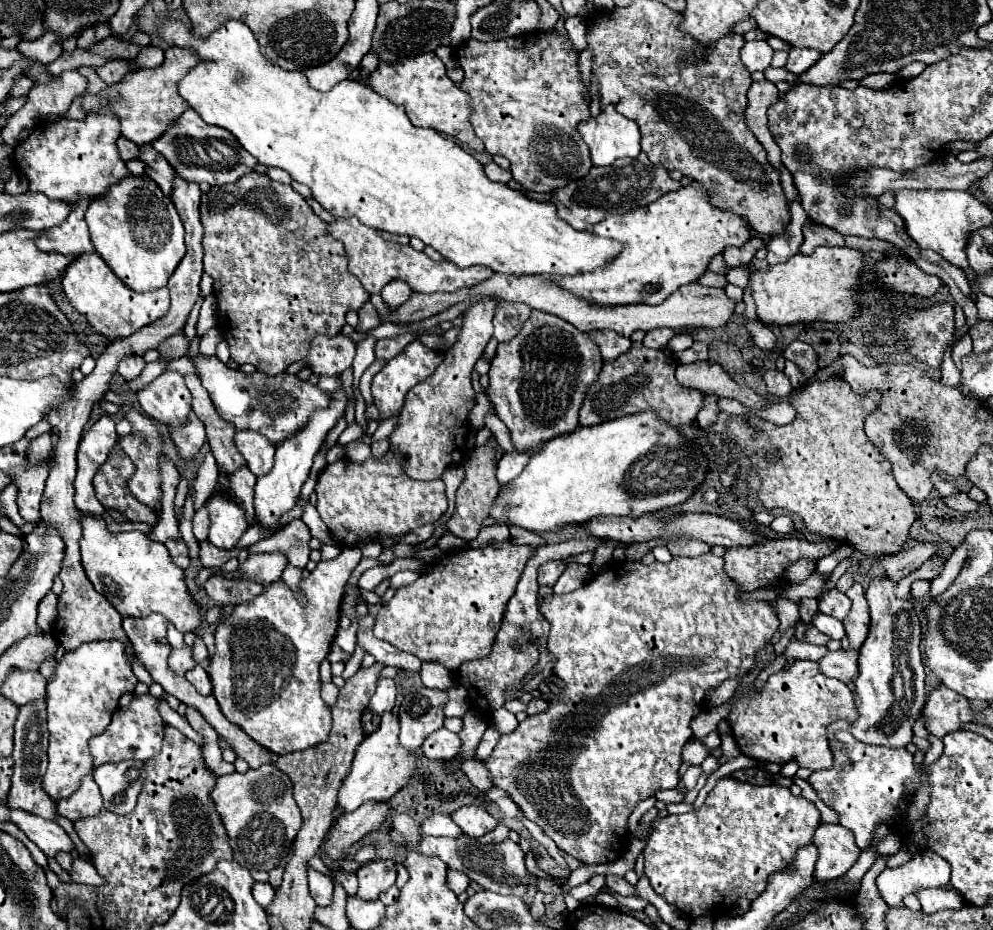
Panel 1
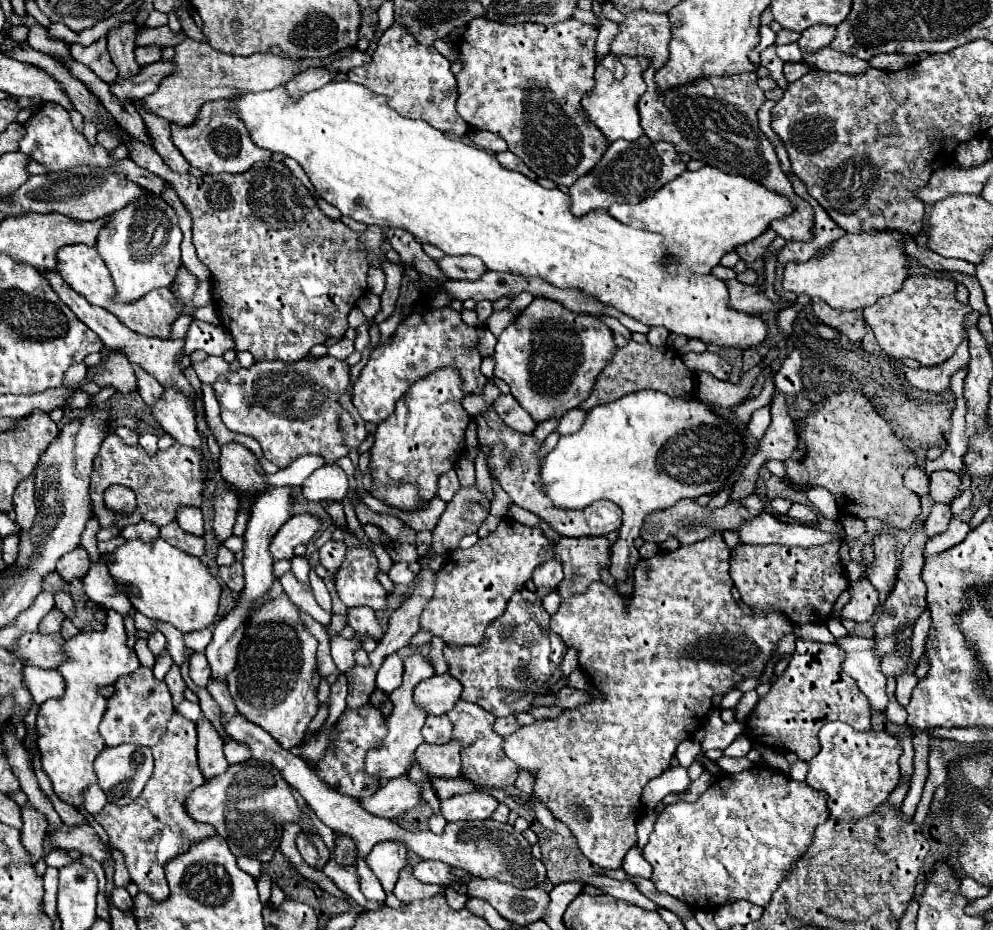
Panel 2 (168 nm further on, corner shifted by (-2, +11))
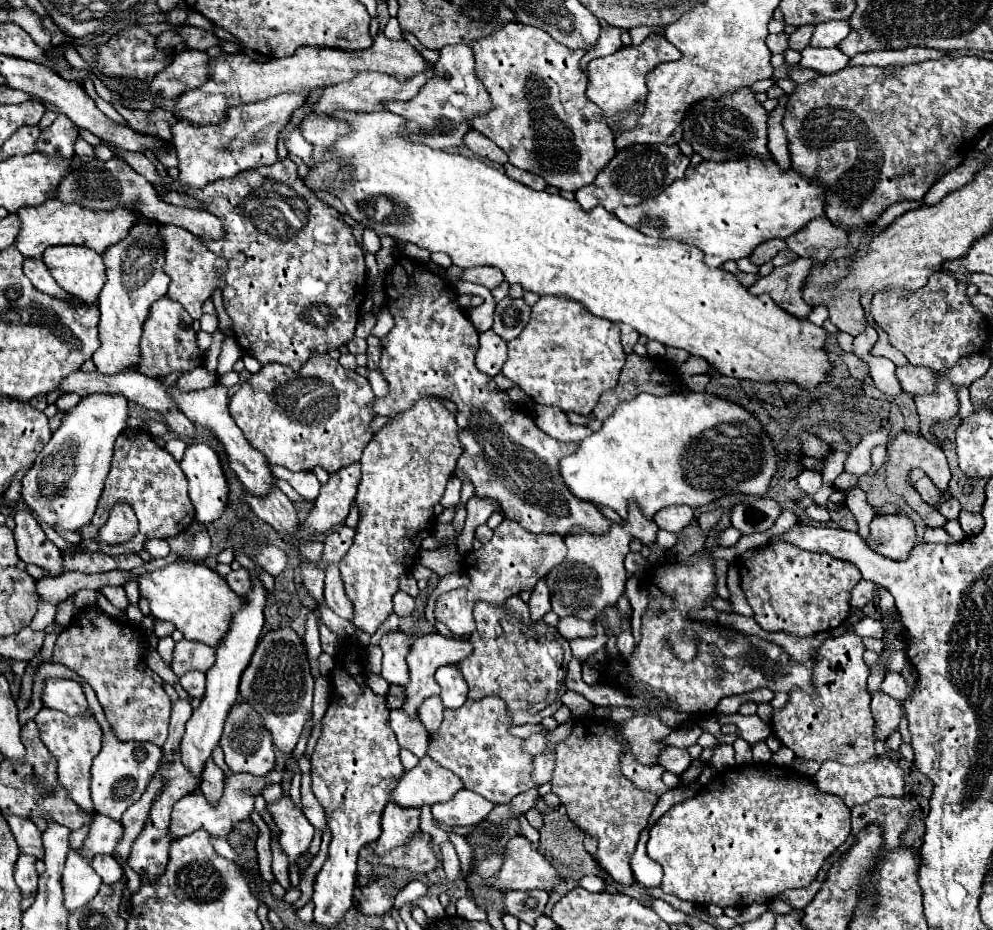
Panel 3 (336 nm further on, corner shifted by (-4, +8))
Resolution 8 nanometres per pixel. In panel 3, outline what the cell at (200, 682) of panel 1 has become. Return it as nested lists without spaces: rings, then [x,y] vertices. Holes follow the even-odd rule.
[[[188,671],[180,677],[180,685],[184,687],[184,691],[194,697],[194,699],[202,699],[204,697],[204,685],[206,685],[206,677],[202,671]]]

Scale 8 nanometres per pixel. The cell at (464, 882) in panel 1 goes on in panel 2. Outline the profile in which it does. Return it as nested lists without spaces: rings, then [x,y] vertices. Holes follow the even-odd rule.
[[[422,860],[422,862],[414,864],[412,874],[420,882],[430,882],[430,884],[440,884],[440,886],[450,886],[452,878],[454,878],[448,864],[430,862],[430,860]]]

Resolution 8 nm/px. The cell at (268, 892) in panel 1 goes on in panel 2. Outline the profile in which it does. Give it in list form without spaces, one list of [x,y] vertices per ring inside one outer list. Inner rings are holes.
[[[240,856],[240,858],[236,858],[236,862],[238,862],[238,866],[240,866],[244,872],[248,872],[248,874],[254,876],[254,878],[258,878],[258,874],[260,874],[260,862],[258,862],[258,860]]]

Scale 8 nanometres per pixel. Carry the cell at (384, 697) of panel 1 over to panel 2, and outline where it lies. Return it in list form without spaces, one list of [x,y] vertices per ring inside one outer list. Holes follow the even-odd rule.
[[[392,654],[392,656],[386,656],[380,670],[378,670],[378,676],[376,676],[376,686],[382,690],[382,692],[392,692],[396,686],[400,686],[402,682],[402,674],[404,674],[404,664],[402,664],[402,658],[398,654]]]

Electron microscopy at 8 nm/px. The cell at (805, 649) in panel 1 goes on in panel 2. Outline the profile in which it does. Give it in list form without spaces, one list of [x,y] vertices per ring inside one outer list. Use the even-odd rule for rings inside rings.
[[[845,636],[838,639],[837,646],[840,646],[845,652],[852,652],[857,650],[871,649],[874,647],[873,638],[863,638],[856,636]]]

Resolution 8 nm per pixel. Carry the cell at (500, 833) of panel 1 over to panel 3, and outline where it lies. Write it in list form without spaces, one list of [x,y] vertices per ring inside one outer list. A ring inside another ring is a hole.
[[[530,789],[530,791],[522,793],[522,795],[516,795],[516,797],[510,801],[510,811],[512,811],[512,815],[522,815],[522,813],[530,811],[530,809],[534,807],[536,799],[538,799],[538,791],[536,791],[536,789]]]

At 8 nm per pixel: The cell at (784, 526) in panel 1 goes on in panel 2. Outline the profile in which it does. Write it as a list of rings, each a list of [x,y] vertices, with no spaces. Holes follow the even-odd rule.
[[[794,504],[788,512],[790,518],[798,520],[798,522],[804,522],[804,524],[814,524],[818,520],[818,514],[810,508],[810,506],[804,506],[804,504]]]

